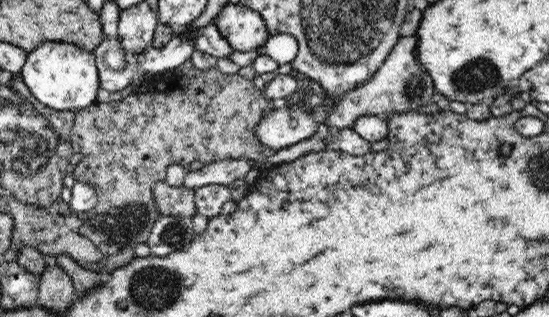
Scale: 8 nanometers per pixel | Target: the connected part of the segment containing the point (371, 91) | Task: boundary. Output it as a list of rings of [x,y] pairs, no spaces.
[[[415,35],[398,39],[386,61],[369,82],[346,92],[342,99],[335,101],[335,104],[329,107],[325,125],[336,130],[351,129],[359,116],[376,115],[383,118],[394,112],[417,111],[422,106],[432,103],[432,97],[436,92],[434,81],[415,57],[416,43]]]

